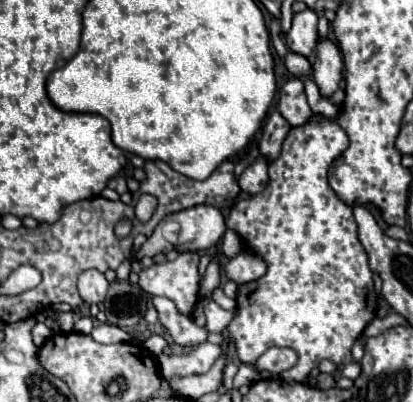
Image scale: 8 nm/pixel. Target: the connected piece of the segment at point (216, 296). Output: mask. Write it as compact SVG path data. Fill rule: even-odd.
M220 287L213 291L212 300L225 310L231 310L236 307L236 301L227 297Z

